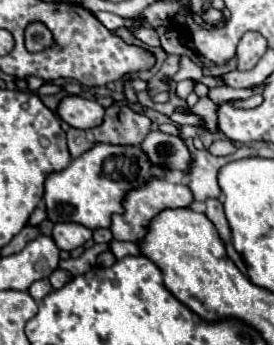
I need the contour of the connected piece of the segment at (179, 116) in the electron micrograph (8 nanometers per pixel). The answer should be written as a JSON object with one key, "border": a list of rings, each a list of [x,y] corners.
{"border":[[[175,112],[173,116],[171,116],[171,122],[175,122],[175,124],[191,124],[191,126],[197,126],[197,128],[201,128],[201,130],[205,130],[205,122],[203,122],[203,118],[199,116],[199,114],[193,114],[193,112]]]}

